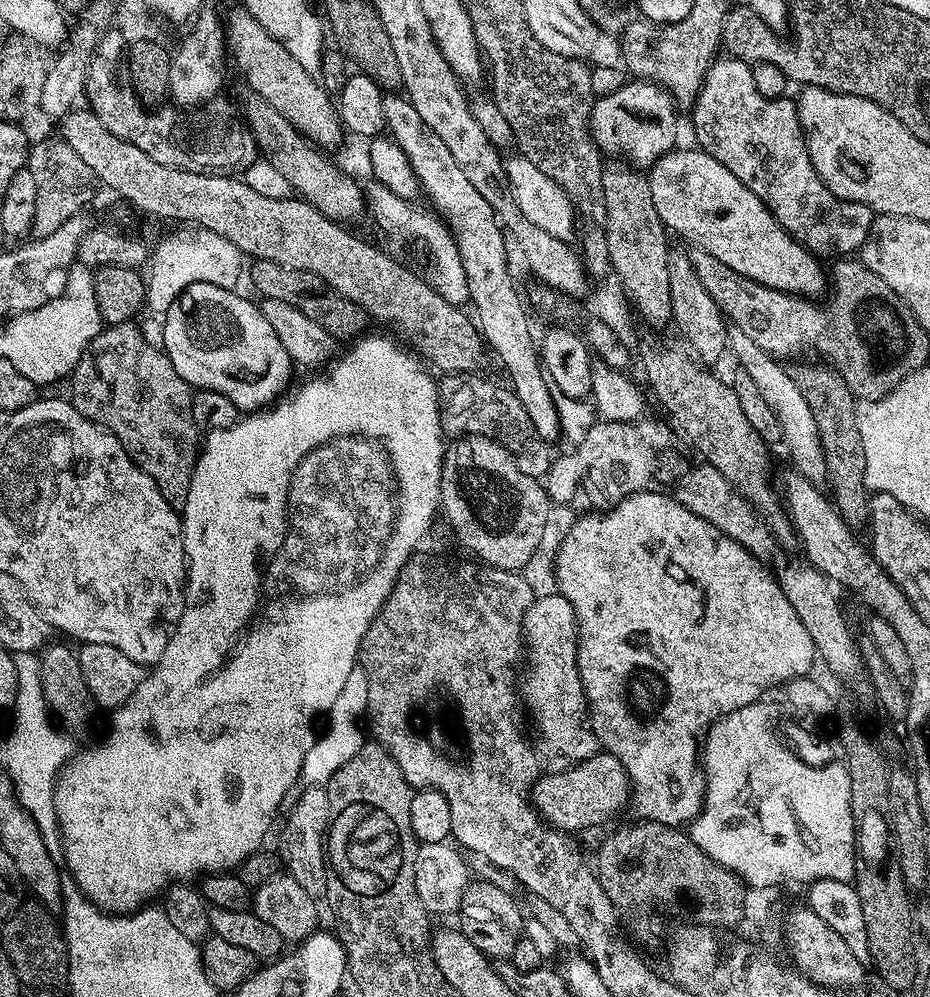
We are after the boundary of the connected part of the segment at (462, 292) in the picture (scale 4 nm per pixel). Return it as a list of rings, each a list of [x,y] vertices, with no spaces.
[[[376,182],[370,188],[370,216],[376,219],[376,224],[384,232],[389,232],[396,240],[421,240],[424,248],[428,251],[428,260],[432,265],[426,271],[426,279],[446,302],[457,306],[464,306],[469,303],[468,279],[466,270],[462,270],[463,256],[458,254],[456,239],[448,231],[448,225],[435,214],[427,216],[424,212],[419,212],[409,201],[402,199],[398,194],[394,194],[390,189],[385,188],[382,183]]]

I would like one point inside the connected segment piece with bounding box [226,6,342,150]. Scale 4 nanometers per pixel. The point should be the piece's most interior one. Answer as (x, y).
(275, 75)

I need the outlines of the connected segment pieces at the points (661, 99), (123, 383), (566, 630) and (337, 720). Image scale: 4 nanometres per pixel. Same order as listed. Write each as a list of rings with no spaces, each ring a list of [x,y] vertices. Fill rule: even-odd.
[[[632,78],[614,90],[614,94],[601,96],[593,103],[588,130],[601,153],[609,152],[612,158],[616,158],[621,152],[625,156],[621,157],[629,165],[644,170],[677,147],[676,112],[677,105],[665,88],[648,80]]]
[[[135,323],[114,324],[105,327],[89,342],[88,349],[72,371],[70,383],[71,404],[87,420],[101,424],[103,428],[114,433],[131,460],[146,474],[150,474],[158,490],[162,490],[162,498],[166,498],[172,508],[183,510],[186,506],[186,494],[190,494],[192,471],[196,468],[198,429],[192,417],[194,389],[178,375],[178,370],[174,370],[168,355],[161,349],[149,346]]]
[[[559,594],[553,596],[537,595],[524,615],[524,643],[526,645],[526,660],[532,663],[532,669],[522,684],[522,704],[525,709],[532,711],[532,720],[538,731],[544,735],[544,744],[561,760],[561,765],[579,764],[582,760],[589,760],[591,756],[601,751],[599,740],[591,727],[586,726],[586,701],[582,678],[578,674],[576,665],[576,646],[578,643],[578,629],[574,606],[566,602],[566,598]]]
[[[358,666],[350,670],[350,675],[347,676],[346,683],[338,693],[334,706],[327,709],[328,729],[322,732],[315,746],[310,750],[310,754],[306,754],[306,762],[300,771],[299,783],[301,785],[327,785],[333,774],[342,766],[346,766],[346,762],[350,762],[354,754],[358,754],[358,750],[366,742],[366,732],[362,727],[362,721],[368,711],[369,698],[370,682],[366,682],[366,670]],[[360,724],[362,729],[360,729]]]

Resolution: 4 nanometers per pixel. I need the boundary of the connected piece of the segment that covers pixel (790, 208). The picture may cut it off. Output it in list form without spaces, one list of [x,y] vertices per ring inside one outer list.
[[[735,58],[713,59],[712,65],[704,76],[704,85],[696,95],[696,102],[690,109],[692,115],[692,132],[703,151],[710,153],[742,186],[754,190],[758,198],[766,205],[768,211],[787,232],[813,256],[825,258],[844,258],[849,254],[859,253],[872,229],[874,213],[865,204],[839,200],[822,182],[814,170],[808,153],[808,141],[800,129],[800,119],[796,113],[795,103],[788,98],[771,100],[758,94],[748,60]]]

